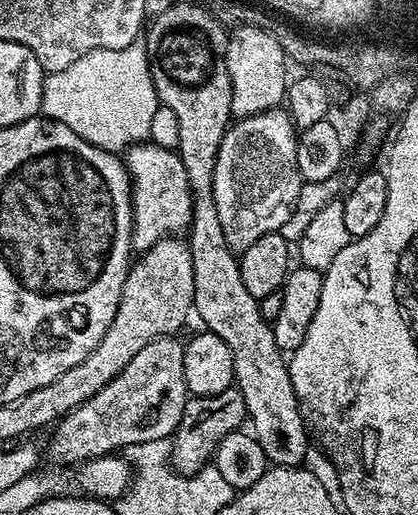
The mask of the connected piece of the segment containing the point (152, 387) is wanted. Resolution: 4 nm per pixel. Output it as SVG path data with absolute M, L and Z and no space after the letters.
M164 335L161 339L150 341L150 345L138 349L130 365L118 372L105 387L98 389L94 397L63 415L50 431L52 444L48 447L48 455L56 462L53 464L79 465L87 459L123 452L125 447L135 443L158 441L175 435L190 398L184 376L184 345L185 340L176 335Z

